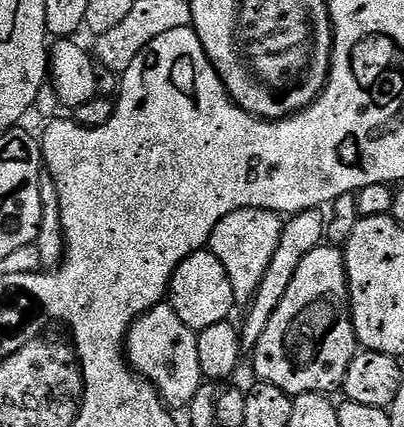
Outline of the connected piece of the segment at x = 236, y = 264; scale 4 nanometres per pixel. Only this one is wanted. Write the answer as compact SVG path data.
M249 207L238 209L218 221L214 233L208 238L208 247L226 268L226 277L230 277L230 286L234 288L237 304L248 305L258 293L262 277L265 276L266 269L273 260L274 251L278 248L283 227L281 216L276 212Z

